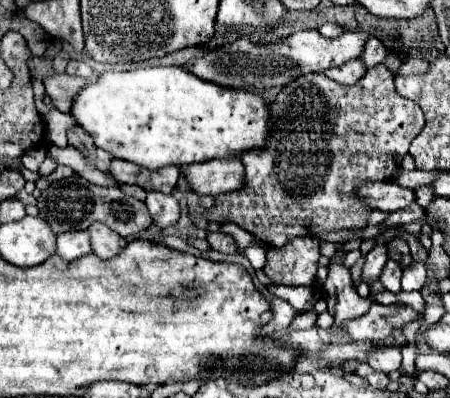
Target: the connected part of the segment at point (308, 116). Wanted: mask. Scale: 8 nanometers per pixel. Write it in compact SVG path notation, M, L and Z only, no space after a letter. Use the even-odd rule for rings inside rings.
M384 65L368 67L364 77L356 85L340 85L340 83L328 79L324 73L302 75L300 79L284 85L282 91L276 95L274 103L270 105L270 131L268 131L266 145L262 149L248 149L246 153L242 153L242 163L244 163L244 169L246 169L246 185L240 191L222 193L220 197L216 197L216 207L212 207L208 211L208 217L212 221L226 221L228 219L228 221L240 225L242 229L246 229L248 233L252 233L254 237L258 237L260 241L264 241L268 245L274 245L274 247L286 245L290 239L302 237L302 235L318 235L322 231L364 227L366 225L366 215L370 213L370 207L356 199L356 189L354 187L358 187L364 181L388 181L388 179L392 179L392 175L394 175L392 171L396 171L400 167L400 161L408 153L408 147L410 147L412 139L416 135L420 135L422 129L424 129L424 113L422 113L422 109L414 101L408 101L408 99L404 99L404 97L400 97L396 93L394 75Z

